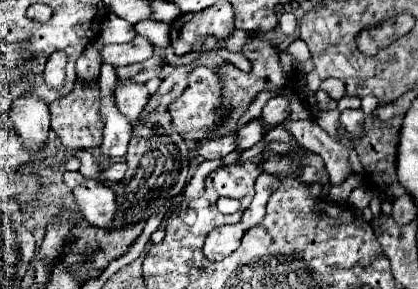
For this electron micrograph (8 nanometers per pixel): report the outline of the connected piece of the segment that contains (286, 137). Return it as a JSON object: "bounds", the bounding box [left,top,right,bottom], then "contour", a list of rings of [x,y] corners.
{"bounds":[264,125,294,143],"contour":[[[276,125],[274,129],[270,129],[264,137],[264,141],[286,141],[286,143],[294,143],[292,135],[282,127],[282,125]]]}

